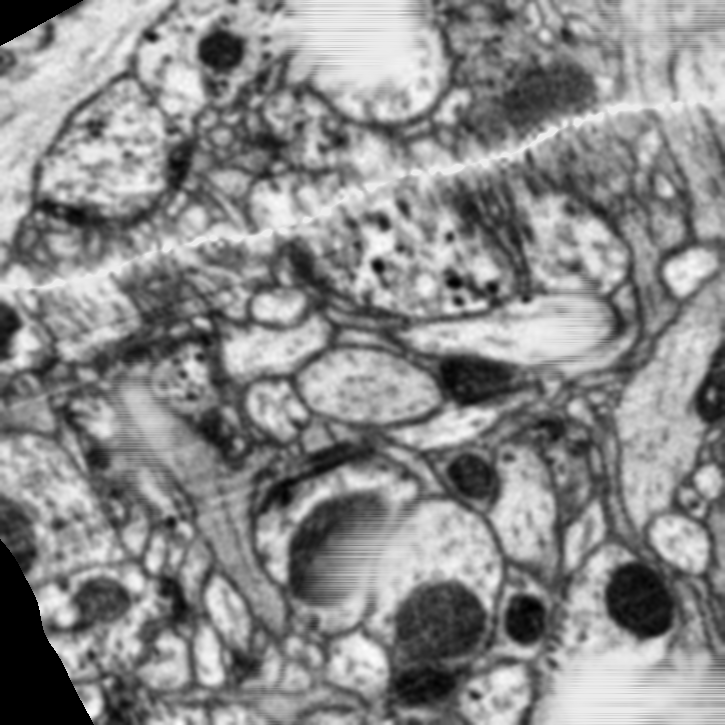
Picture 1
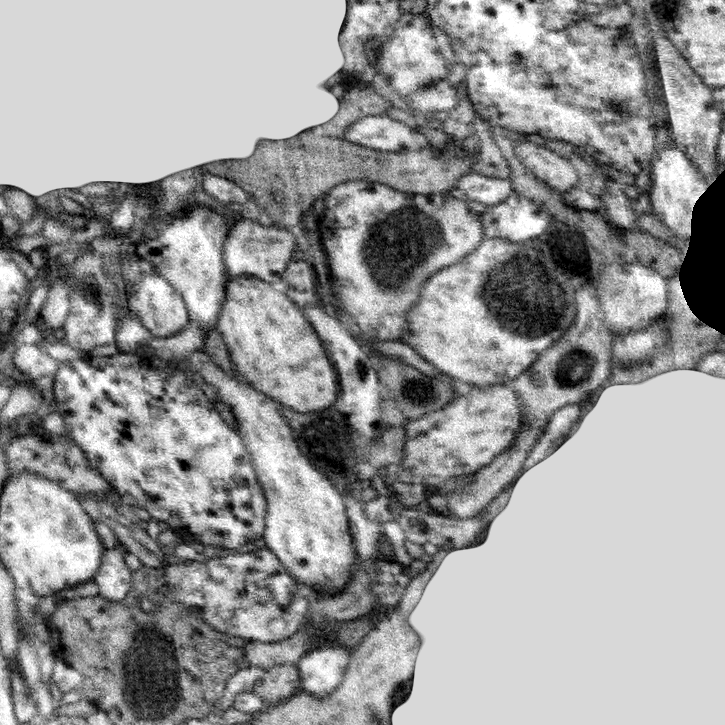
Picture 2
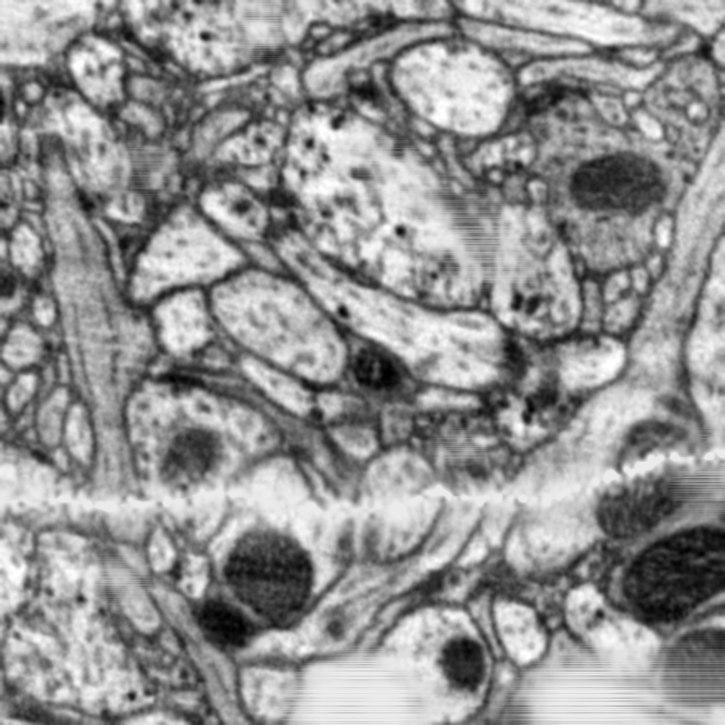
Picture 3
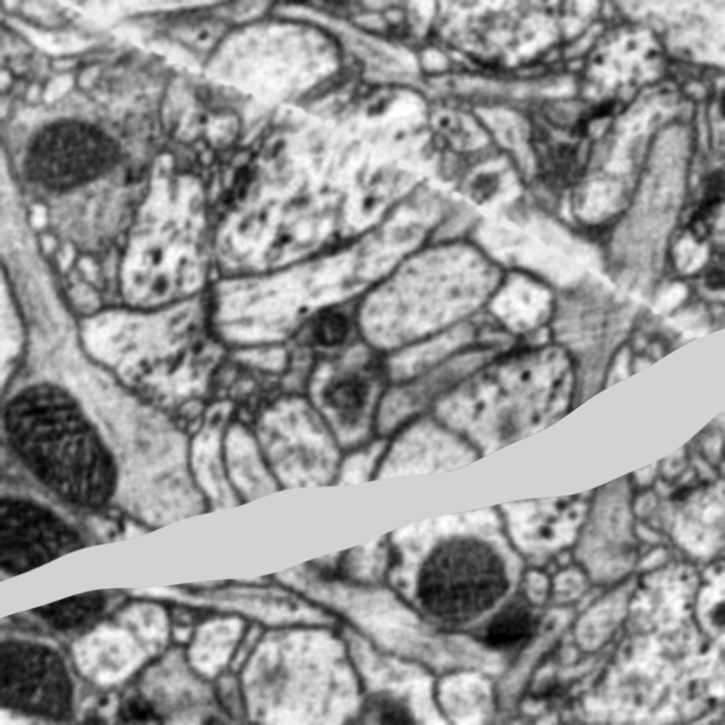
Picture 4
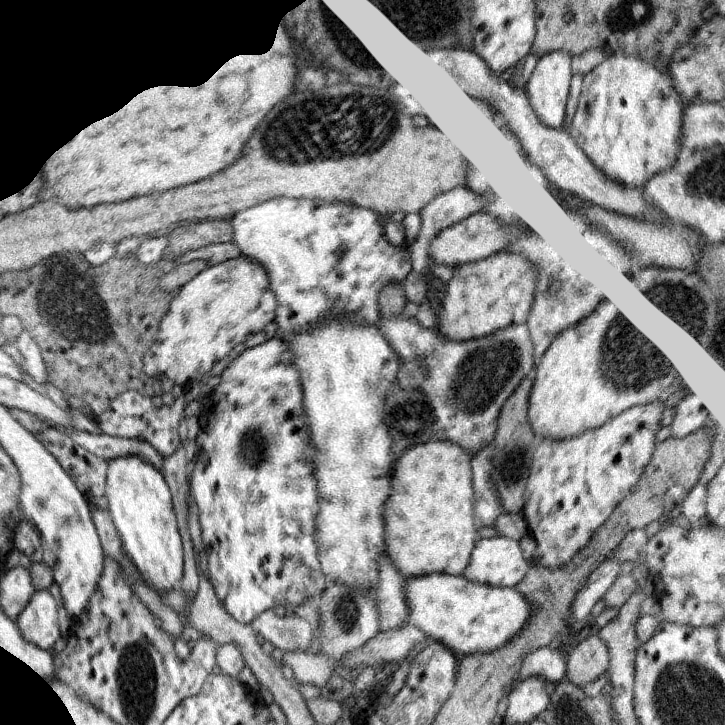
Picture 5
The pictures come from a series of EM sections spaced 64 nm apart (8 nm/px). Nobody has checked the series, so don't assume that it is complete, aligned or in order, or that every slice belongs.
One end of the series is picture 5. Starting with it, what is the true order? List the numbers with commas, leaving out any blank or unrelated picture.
5, 4, 3, 2, 1

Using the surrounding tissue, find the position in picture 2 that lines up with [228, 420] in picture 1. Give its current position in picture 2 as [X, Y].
[238, 206]

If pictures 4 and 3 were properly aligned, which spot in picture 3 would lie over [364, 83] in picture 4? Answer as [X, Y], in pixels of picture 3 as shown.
[352, 100]

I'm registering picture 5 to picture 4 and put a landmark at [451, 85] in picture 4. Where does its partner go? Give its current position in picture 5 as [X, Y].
[254, 655]

